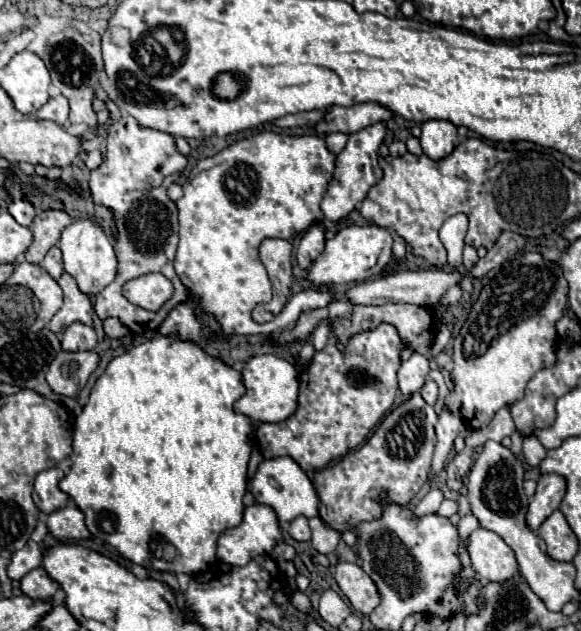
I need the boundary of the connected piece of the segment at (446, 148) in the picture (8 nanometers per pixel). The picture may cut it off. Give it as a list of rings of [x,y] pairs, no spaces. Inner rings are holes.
[[[429,120],[421,126],[421,146],[431,160],[449,156],[459,144],[457,128],[447,120]]]

